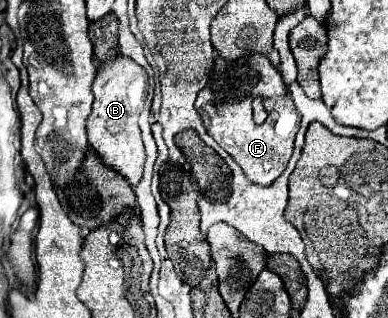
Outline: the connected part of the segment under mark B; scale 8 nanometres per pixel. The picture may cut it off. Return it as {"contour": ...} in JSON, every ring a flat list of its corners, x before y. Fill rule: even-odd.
{"contour":[[115,55,109,61,99,61,97,75,93,81,95,101,87,121,87,139,89,145,97,151,97,155,105,161,105,165,127,177,127,181,133,187,141,181,145,163,145,149,137,119,145,105,147,89,149,89,147,73,133,59,125,55]]}

